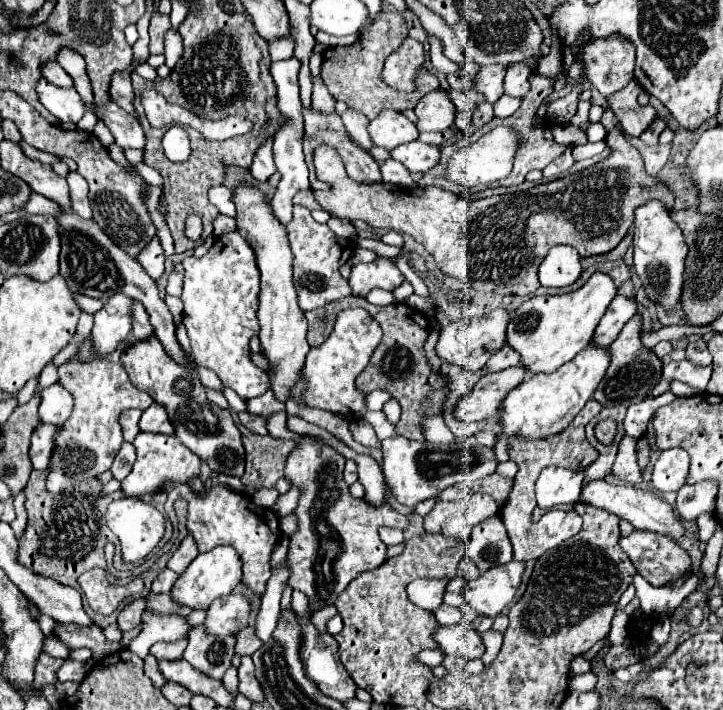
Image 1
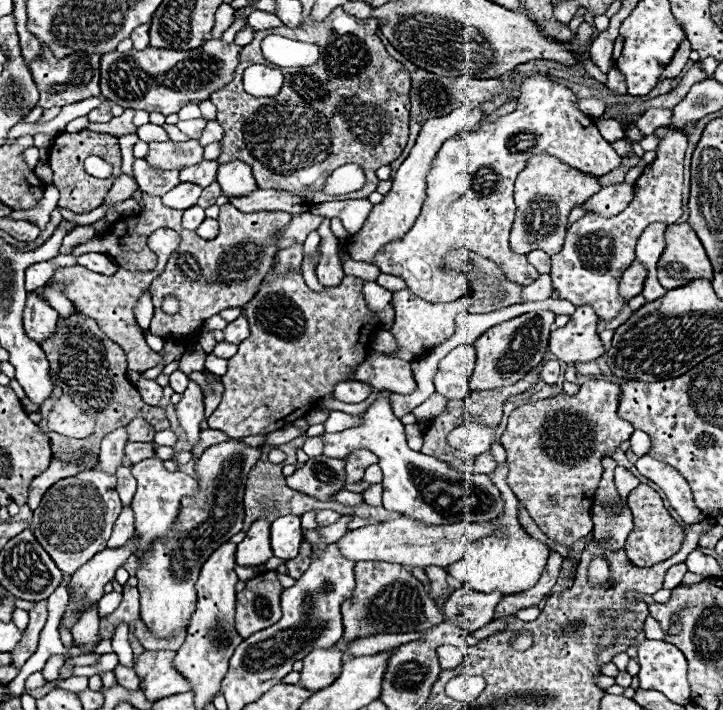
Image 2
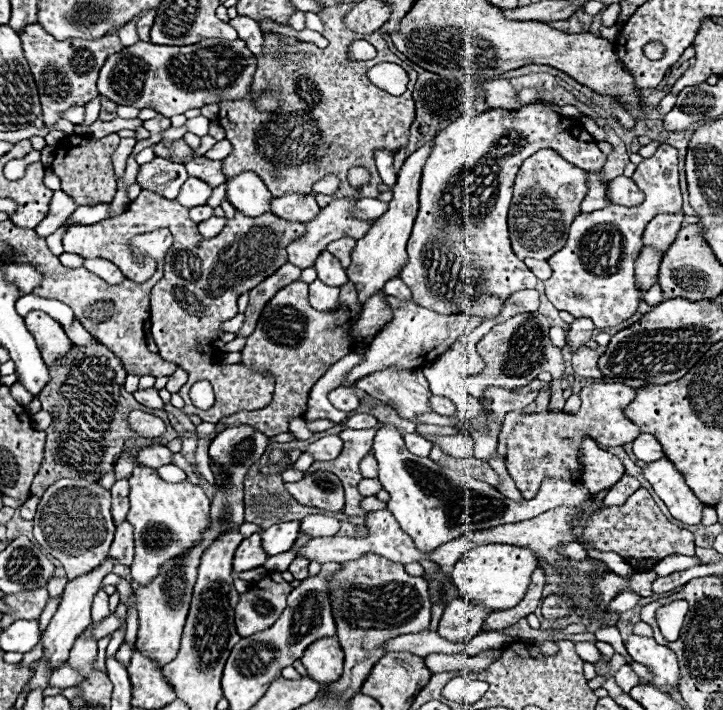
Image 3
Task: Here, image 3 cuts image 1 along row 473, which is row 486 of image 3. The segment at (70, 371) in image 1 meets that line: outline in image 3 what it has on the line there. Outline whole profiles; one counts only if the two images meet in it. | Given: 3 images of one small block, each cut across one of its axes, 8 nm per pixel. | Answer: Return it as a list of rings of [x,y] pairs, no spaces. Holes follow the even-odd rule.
[[[60,478],[46,488],[40,498],[38,512],[34,518],[34,538],[52,558],[60,560],[66,570],[68,580],[86,574],[102,564],[108,558],[108,550],[114,538],[114,520],[112,520],[112,494],[102,488],[98,482]]]

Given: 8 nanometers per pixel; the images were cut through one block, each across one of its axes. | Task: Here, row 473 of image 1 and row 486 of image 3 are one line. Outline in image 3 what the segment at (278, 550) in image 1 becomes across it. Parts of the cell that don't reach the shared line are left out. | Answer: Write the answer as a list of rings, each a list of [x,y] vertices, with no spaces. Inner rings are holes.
[[[328,470],[304,474],[298,482],[286,482],[286,490],[304,506],[338,512],[344,508],[344,490],[340,478]]]

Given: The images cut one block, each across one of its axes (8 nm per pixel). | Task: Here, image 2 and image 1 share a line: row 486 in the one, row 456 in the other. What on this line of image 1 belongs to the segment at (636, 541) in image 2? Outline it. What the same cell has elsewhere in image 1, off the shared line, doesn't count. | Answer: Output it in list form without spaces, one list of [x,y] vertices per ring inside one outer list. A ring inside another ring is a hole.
[[[646,436],[638,438],[638,444],[636,444],[636,454],[638,454],[638,466],[640,466],[640,472],[646,470],[648,462],[650,462],[650,444],[646,440]]]

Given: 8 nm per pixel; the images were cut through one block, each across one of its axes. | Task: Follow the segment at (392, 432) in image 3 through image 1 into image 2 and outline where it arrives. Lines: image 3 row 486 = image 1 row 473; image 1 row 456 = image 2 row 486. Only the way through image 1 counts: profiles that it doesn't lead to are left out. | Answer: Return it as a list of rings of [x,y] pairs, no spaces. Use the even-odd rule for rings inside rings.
[[[382,392],[382,398],[378,398],[366,412],[364,412],[364,422],[358,428],[350,428],[338,434],[324,434],[324,456],[330,458],[344,458],[352,450],[366,448],[372,450],[378,456],[378,466],[384,472],[384,508],[390,512],[400,512],[408,518],[414,518],[426,526],[446,526],[454,522],[490,522],[504,514],[504,500],[500,498],[498,488],[486,474],[464,474],[460,470],[454,470],[446,462],[440,462],[438,458],[426,456],[422,452],[414,452],[406,444],[404,436],[404,424],[392,414],[392,408],[388,404],[388,392]]]

